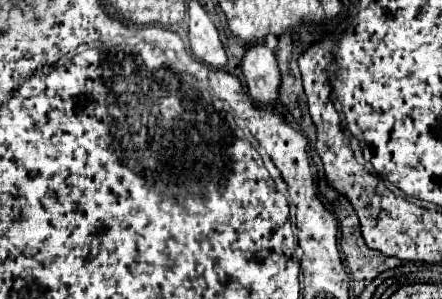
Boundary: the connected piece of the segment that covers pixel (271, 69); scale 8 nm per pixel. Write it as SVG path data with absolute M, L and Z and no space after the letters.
M255 43L247 49L241 61L249 95L255 101L277 101L279 99L279 67L275 53L263 43Z

